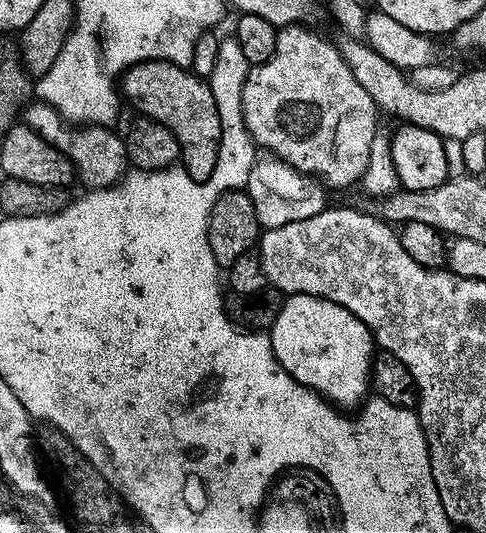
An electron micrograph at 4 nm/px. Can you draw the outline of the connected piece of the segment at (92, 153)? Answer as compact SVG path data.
M43 102L29 103L22 113L22 120L72 163L75 175L85 184L85 189L108 188L112 184L119 184L125 175L124 168L129 167L123 139L119 135L116 137L111 127L73 126Z

